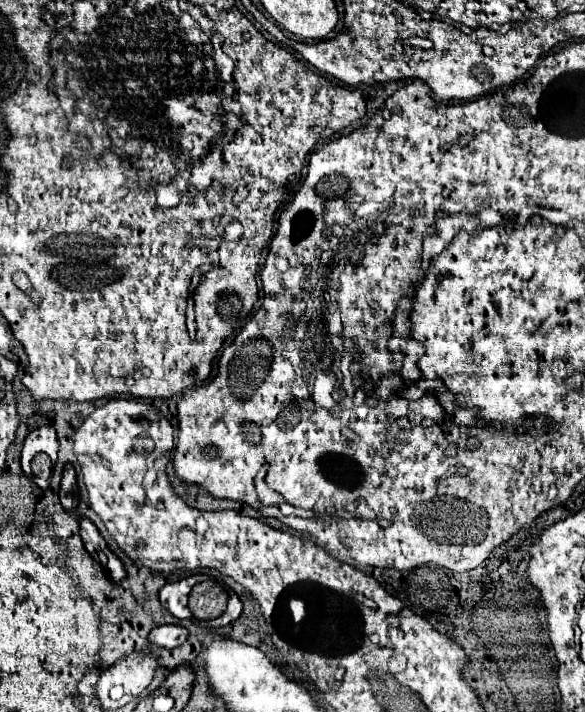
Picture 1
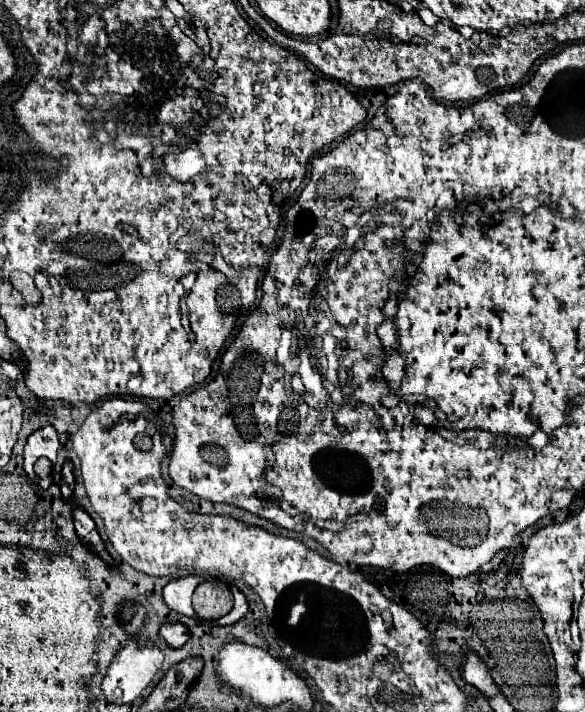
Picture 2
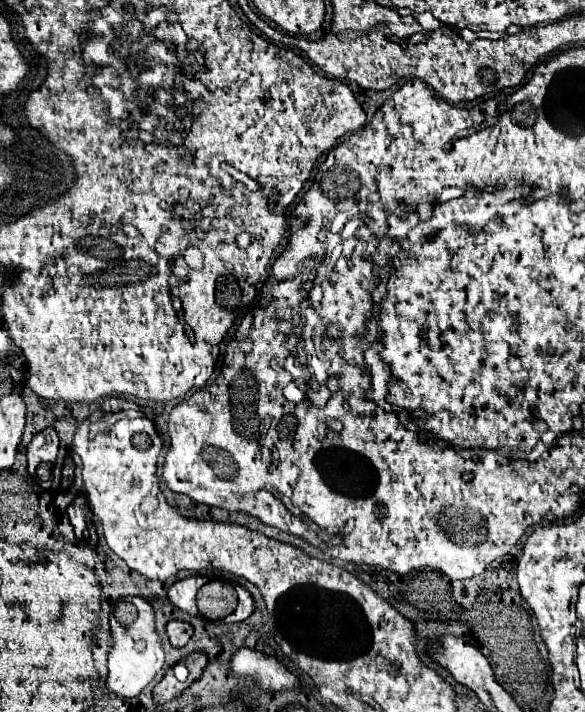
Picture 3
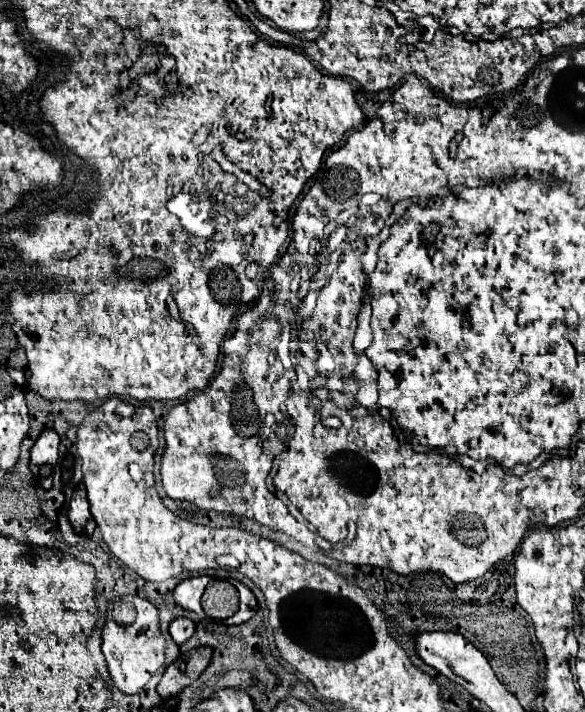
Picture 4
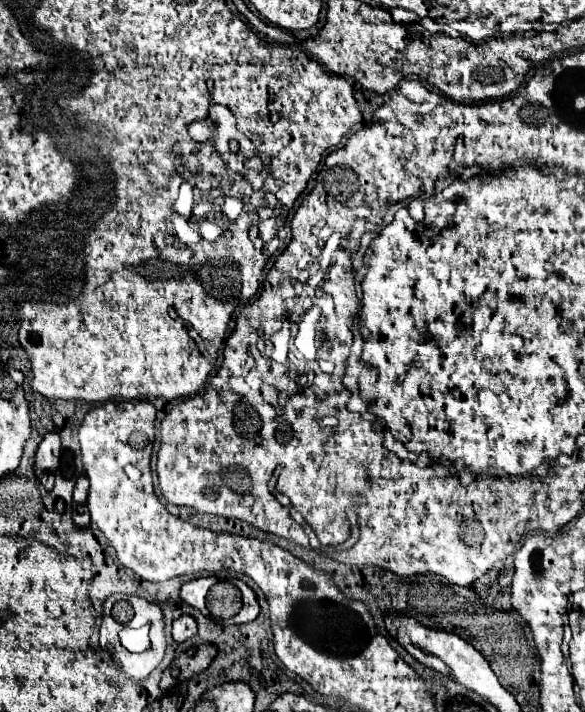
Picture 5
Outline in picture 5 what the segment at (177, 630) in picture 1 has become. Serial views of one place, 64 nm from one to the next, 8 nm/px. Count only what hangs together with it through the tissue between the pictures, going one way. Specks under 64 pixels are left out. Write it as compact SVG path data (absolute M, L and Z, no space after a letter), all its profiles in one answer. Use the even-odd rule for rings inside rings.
M182 614L172 624L172 638L180 644L180 642L186 642L192 636L196 636L196 620L188 614Z

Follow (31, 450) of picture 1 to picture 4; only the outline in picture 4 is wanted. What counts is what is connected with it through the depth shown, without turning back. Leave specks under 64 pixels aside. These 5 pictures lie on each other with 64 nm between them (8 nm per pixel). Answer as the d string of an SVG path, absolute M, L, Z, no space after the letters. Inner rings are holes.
M44 430L42 436L36 440L36 444L32 446L30 468L32 468L34 476L38 476L38 468L42 464L58 462L58 446L60 446L60 436L54 430Z

